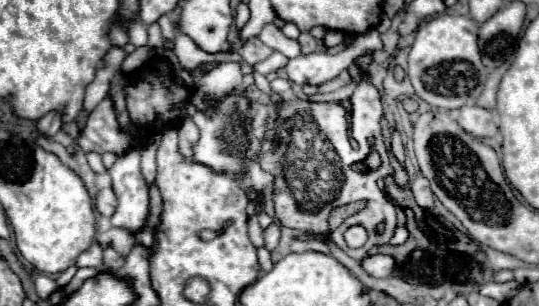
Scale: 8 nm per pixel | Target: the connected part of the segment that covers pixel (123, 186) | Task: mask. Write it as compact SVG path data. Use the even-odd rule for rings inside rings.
M134 146L126 152L126 156L120 156L114 166L108 170L108 174L112 176L112 188L114 188L114 194L118 198L118 208L112 216L112 226L120 226L120 228L126 228L130 232L138 232L142 226L144 226L144 220L148 216L148 186L142 178L142 172L140 172L140 158L136 156L140 154L140 148Z

